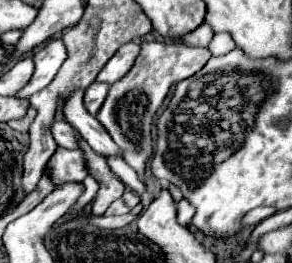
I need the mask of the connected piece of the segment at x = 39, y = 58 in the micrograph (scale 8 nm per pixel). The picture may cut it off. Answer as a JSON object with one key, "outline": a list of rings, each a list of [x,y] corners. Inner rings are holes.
{"outline":[[[51,39],[43,49],[39,49],[33,55],[33,63],[35,63],[35,73],[29,79],[29,83],[17,93],[19,99],[29,99],[31,95],[39,93],[41,89],[45,89],[57,75],[59,67],[63,65],[63,61],[67,59],[67,49],[63,47],[61,39]]]}

